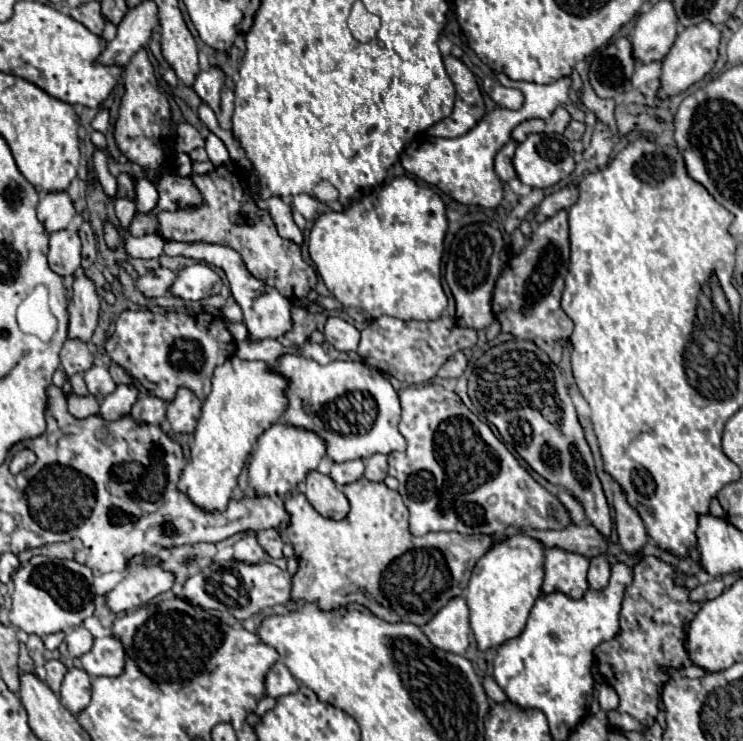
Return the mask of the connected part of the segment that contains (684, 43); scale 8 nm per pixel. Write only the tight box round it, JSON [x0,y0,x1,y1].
[659,20,721,98]

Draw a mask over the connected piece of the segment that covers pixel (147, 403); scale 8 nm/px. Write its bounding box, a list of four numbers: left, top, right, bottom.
[131,396,165,424]

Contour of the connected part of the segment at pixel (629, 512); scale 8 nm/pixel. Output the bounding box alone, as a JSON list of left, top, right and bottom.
[613,484,647,552]

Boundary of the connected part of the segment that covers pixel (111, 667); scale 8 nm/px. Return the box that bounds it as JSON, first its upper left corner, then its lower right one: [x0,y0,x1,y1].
[81,634,125,676]

